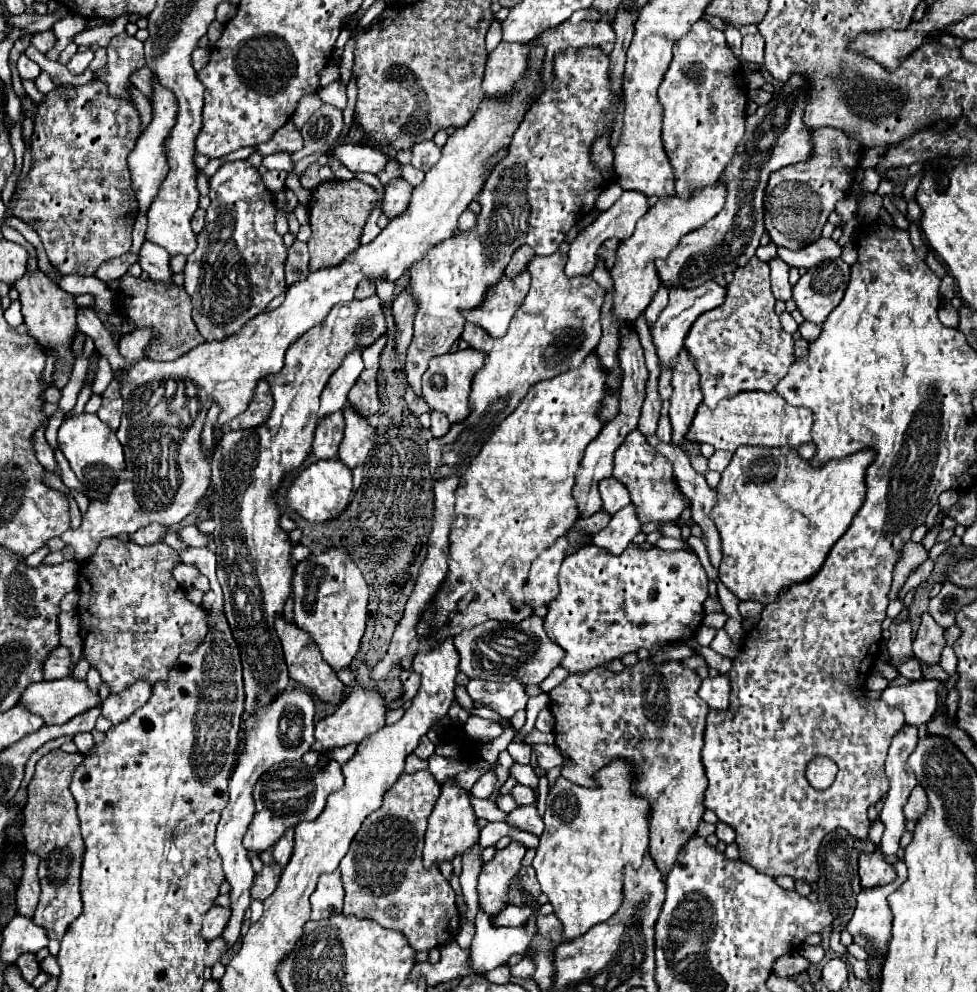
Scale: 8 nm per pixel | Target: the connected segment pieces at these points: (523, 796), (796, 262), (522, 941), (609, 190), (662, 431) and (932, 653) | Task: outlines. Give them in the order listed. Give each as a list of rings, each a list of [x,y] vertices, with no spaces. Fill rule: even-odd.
[[[520,783],[512,789],[512,797],[516,799],[518,805],[534,805],[536,803],[534,791],[530,787],[526,787],[526,785],[520,785]]]
[[[820,237],[816,243],[804,247],[804,249],[796,249],[796,251],[788,251],[784,247],[778,249],[778,255],[782,261],[786,261],[790,267],[804,267],[810,269],[826,259],[838,259],[842,255],[842,247],[834,241],[834,239],[826,239]]]
[[[478,909],[476,915],[476,935],[470,947],[474,967],[482,967],[486,971],[496,969],[500,963],[506,963],[510,955],[524,953],[528,943],[532,941],[532,933],[536,931],[534,919],[528,919],[524,927],[492,927],[488,915]]]
[[[609,183],[596,200],[595,208],[600,212],[606,211],[621,197],[623,192],[618,183]]]
[[[662,417],[660,423],[658,423],[658,429],[656,429],[656,435],[660,441],[664,443],[670,443],[672,441],[672,427],[670,427],[670,419],[668,417]]]
[[[924,613],[920,629],[914,639],[914,655],[924,665],[938,665],[944,645],[944,629],[928,613]]]

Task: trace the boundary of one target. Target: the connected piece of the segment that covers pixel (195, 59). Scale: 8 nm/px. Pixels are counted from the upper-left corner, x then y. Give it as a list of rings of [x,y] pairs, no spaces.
[[[198,47],[194,49],[194,55],[192,55],[192,63],[194,69],[198,72],[204,68],[204,65],[208,64],[210,59],[210,53],[208,50]]]

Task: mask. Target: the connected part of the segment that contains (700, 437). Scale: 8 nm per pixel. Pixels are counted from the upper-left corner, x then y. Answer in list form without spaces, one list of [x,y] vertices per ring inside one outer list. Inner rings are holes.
[[[746,391],[746,393],[738,393],[730,399],[724,399],[714,409],[700,403],[686,437],[694,439],[698,443],[710,443],[710,445],[714,445],[714,449],[734,453],[742,445],[800,447],[800,445],[812,441],[810,429],[812,429],[812,411],[810,409],[788,405],[776,391],[772,391],[772,393]]]

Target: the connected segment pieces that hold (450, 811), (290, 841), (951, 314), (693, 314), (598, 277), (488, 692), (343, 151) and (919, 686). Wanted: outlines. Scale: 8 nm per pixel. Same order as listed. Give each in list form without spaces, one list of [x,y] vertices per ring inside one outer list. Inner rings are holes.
[[[448,779],[442,785],[442,793],[428,819],[426,847],[424,847],[424,867],[426,869],[430,869],[432,865],[440,865],[442,861],[452,861],[458,855],[464,855],[468,849],[472,849],[478,843],[478,837],[480,837],[480,829],[476,825],[476,815],[470,805],[468,791],[464,791],[452,783],[454,783],[454,779]]]
[[[294,829],[286,831],[286,835],[282,835],[280,845],[274,845],[274,847],[270,847],[270,851],[260,853],[260,859],[266,865],[280,863],[280,867],[286,867],[286,863],[290,861],[290,855],[292,855],[292,847],[294,847]]]
[[[950,303],[940,307],[938,317],[941,323],[948,325],[948,327],[956,327],[958,325],[958,311]]]
[[[706,281],[704,285],[694,287],[694,289],[684,289],[684,301],[682,301],[682,287],[672,287],[670,289],[670,301],[668,301],[666,309],[660,313],[660,317],[658,317],[658,321],[656,321],[654,329],[652,329],[652,339],[654,339],[654,345],[658,349],[658,357],[660,357],[660,361],[664,365],[672,367],[672,363],[676,363],[678,351],[684,347],[684,337],[690,331],[692,323],[702,313],[720,307],[724,303],[724,299],[726,299],[726,289],[720,287],[714,281]]]
[[[598,261],[596,263],[596,269],[592,271],[592,277],[594,277],[594,281],[600,285],[600,287],[604,287],[606,291],[610,291],[612,287],[612,279],[610,279],[610,275],[608,275],[608,269],[604,267],[604,263],[602,261]]]
[[[472,679],[466,689],[474,701],[482,701],[486,707],[494,709],[502,719],[510,719],[516,711],[524,709],[528,703],[524,685],[518,683],[516,679],[510,683]]]
[[[340,145],[336,149],[330,151],[332,157],[338,157],[338,161],[348,167],[350,171],[368,171],[368,173],[380,173],[386,163],[388,157],[384,153],[378,153],[376,149],[368,147],[368,145]]]
[[[920,679],[908,687],[890,685],[882,691],[882,699],[890,705],[900,707],[906,715],[906,723],[916,727],[928,723],[938,707],[936,687],[930,685],[928,679]]]

